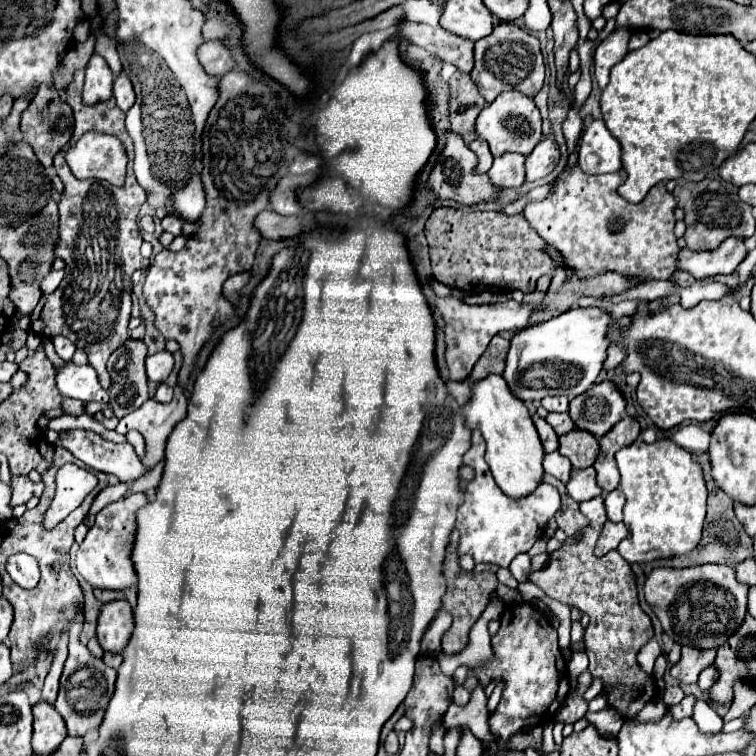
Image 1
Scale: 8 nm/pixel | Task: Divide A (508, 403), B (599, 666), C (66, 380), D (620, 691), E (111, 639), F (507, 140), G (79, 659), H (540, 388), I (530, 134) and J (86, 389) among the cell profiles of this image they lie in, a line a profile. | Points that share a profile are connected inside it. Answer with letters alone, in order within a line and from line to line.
A
B D
C J
E
F I
G
H

